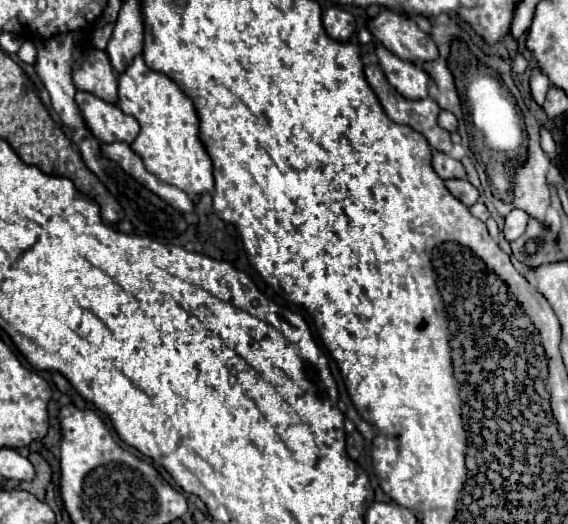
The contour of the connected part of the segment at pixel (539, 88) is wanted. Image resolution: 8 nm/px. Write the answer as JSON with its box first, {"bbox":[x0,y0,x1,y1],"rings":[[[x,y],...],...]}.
{"bbox":[530,68,550,106],"rings":[[[534,68],[532,76],[530,76],[530,90],[532,90],[532,98],[536,100],[538,106],[544,104],[548,88],[550,88],[550,80],[538,68]]]}

